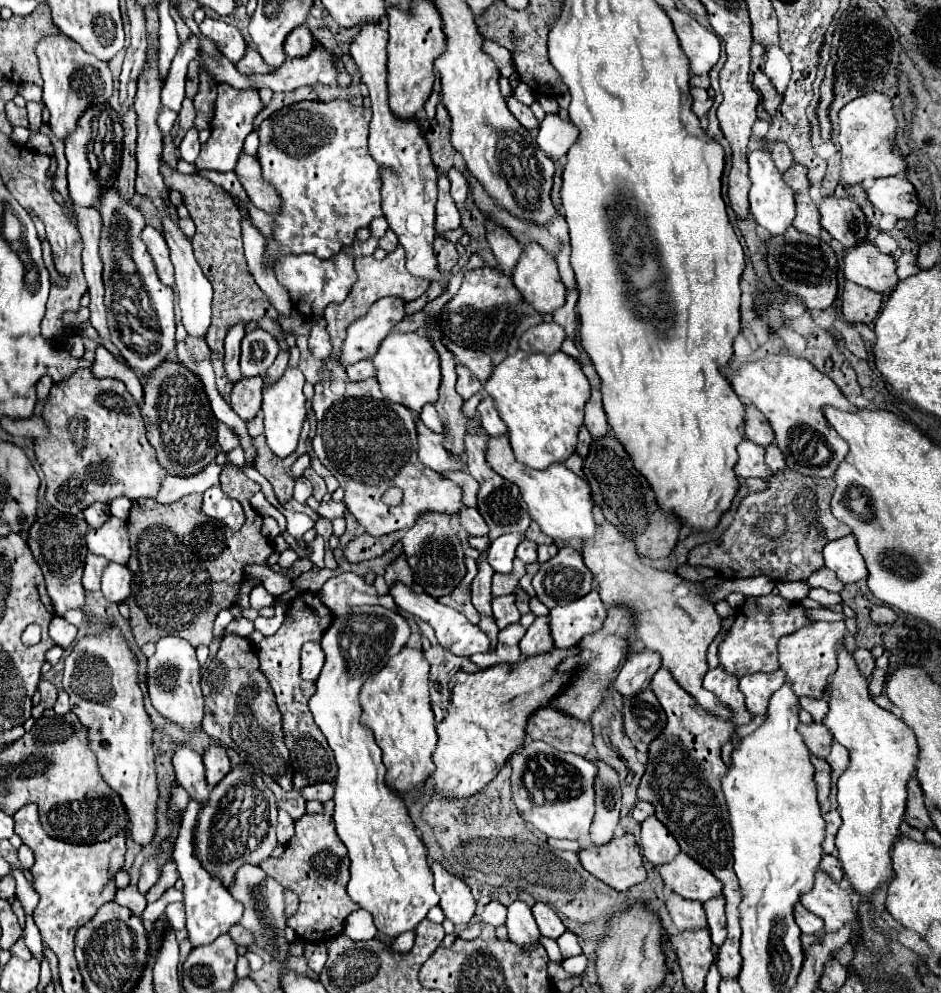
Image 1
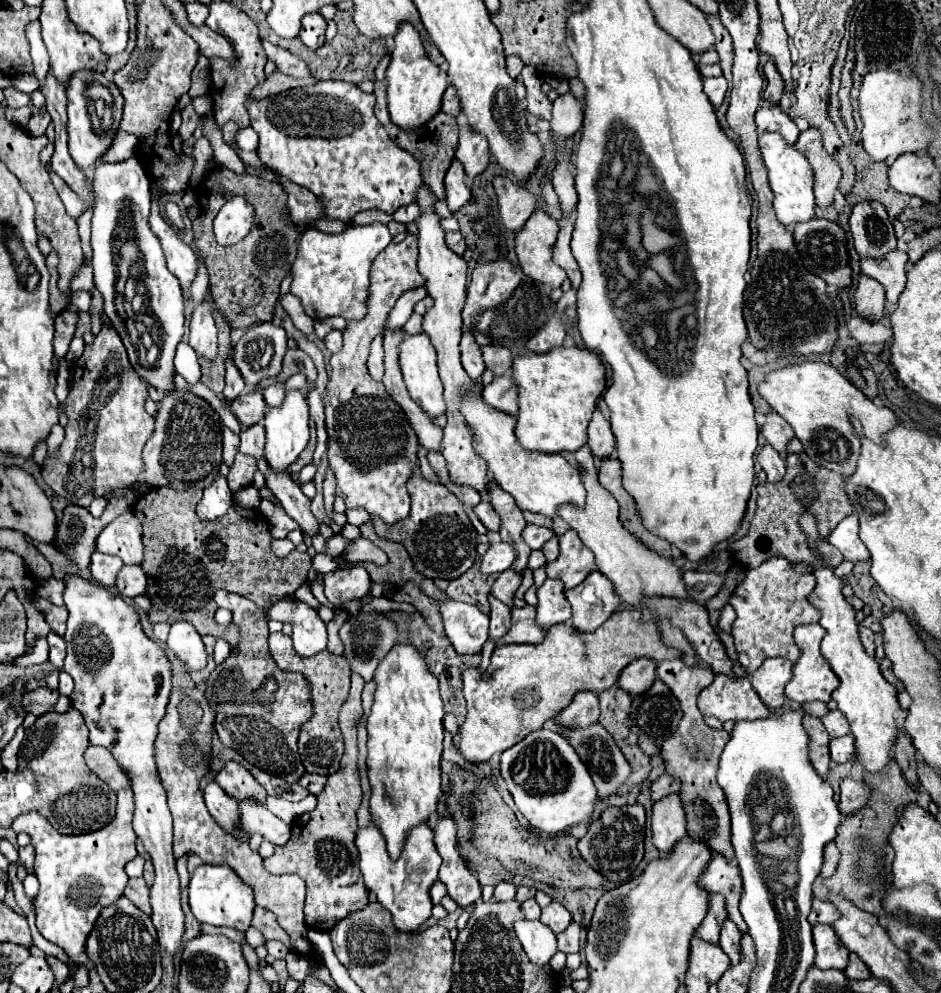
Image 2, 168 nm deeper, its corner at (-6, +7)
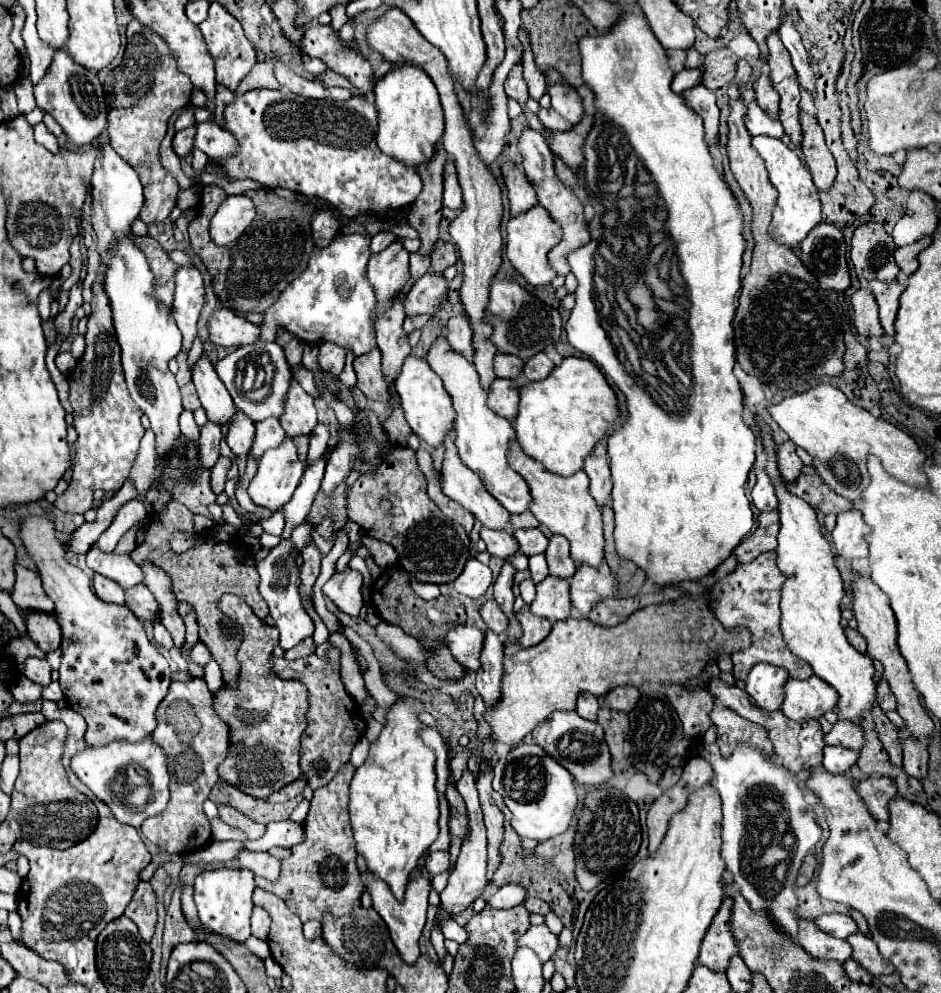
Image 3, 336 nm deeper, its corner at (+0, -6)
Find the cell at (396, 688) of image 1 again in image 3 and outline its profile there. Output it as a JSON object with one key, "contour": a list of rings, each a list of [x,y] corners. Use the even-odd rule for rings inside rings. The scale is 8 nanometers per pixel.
{"contour":[[[398,695],[396,703],[386,711],[386,723],[380,731],[380,737],[370,743],[368,759],[362,767],[356,769],[354,779],[350,783],[350,821],[354,829],[356,851],[364,855],[368,869],[386,881],[392,893],[402,899],[410,873],[416,867],[416,861],[424,849],[428,849],[438,837],[438,795],[434,789],[436,773],[434,751],[422,741],[420,733],[428,725],[420,721],[420,715],[426,713],[426,705],[414,697]]]}

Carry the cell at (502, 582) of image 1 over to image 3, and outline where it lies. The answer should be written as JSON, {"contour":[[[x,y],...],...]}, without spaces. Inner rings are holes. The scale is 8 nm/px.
{"contour":[[[494,599],[486,601],[486,603],[480,607],[480,615],[482,615],[484,623],[488,625],[488,629],[492,629],[492,631],[498,633],[498,635],[504,635],[504,633],[506,633],[506,629],[508,629],[508,617],[502,613],[500,605],[498,605]]]}

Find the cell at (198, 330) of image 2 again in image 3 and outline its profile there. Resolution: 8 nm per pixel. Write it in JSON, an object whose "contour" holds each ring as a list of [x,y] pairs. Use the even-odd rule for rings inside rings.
{"contour":[[[202,353],[192,367],[192,383],[196,385],[200,403],[208,413],[208,421],[224,425],[234,417],[236,405],[232,403],[230,393],[218,379],[214,365],[210,363],[206,353]]]}

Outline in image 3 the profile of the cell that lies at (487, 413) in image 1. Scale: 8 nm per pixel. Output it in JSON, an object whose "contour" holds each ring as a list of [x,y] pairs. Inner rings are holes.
{"contour":[[[496,379],[488,391],[486,403],[494,413],[512,421],[518,415],[518,383],[510,379]]]}

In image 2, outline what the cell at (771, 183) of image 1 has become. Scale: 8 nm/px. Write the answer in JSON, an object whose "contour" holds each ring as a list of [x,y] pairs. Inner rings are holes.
{"contour":[[[760,132],[760,152],[768,168],[768,180],[774,192],[774,210],[778,220],[784,226],[808,222],[814,216],[814,196],[812,196],[814,176],[808,158],[798,148],[786,144],[786,140],[778,132]]]}

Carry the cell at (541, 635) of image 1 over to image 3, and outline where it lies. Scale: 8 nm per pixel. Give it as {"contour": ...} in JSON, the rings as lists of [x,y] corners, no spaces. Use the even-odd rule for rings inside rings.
{"contour":[[[546,577],[536,585],[536,599],[530,605],[530,611],[538,617],[554,621],[564,621],[570,617],[570,593],[568,581]]]}

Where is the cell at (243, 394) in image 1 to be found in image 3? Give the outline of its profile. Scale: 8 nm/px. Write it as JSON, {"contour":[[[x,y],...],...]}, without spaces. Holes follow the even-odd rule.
{"contour":[[[246,415],[242,417],[236,417],[230,425],[230,431],[226,435],[226,443],[230,445],[232,453],[236,457],[246,457],[252,449],[252,443],[254,443],[254,437],[256,437],[256,429],[254,429],[254,421]]]}

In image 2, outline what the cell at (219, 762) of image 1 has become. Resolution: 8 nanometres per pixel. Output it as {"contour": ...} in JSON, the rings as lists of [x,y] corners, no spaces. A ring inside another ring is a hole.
{"contour":[[[226,762],[226,766],[216,774],[216,784],[232,798],[236,800],[260,800],[260,804],[266,802],[266,792],[260,788],[260,784],[244,770],[244,766],[236,762]]]}

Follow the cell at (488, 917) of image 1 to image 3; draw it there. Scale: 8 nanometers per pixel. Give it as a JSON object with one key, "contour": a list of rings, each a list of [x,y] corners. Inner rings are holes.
{"contour":[[[506,885],[506,887],[500,887],[488,899],[488,905],[494,907],[494,909],[510,909],[510,907],[522,905],[524,903],[524,897],[526,897],[524,887],[520,887],[520,885]]]}

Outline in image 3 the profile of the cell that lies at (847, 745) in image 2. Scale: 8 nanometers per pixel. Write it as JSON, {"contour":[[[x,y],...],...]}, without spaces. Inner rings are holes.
{"contour":[[[826,747],[824,749],[824,767],[836,775],[846,773],[856,763],[856,759],[858,759],[858,753],[846,747]]]}

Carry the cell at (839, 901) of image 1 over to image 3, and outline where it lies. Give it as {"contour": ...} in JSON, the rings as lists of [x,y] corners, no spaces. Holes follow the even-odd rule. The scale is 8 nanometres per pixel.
{"contour":[[[852,933],[846,939],[852,945],[852,959],[860,963],[872,977],[882,977],[894,973],[894,965],[890,965],[880,953],[872,937],[864,933]]]}

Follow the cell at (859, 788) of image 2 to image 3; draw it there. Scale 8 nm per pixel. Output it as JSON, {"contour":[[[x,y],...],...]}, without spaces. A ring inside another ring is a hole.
{"contour":[[[868,777],[854,785],[856,793],[864,799],[870,815],[876,821],[888,821],[888,803],[896,797],[896,787],[888,777]]]}

